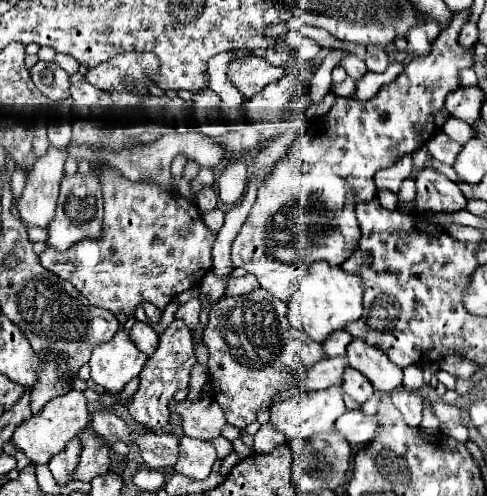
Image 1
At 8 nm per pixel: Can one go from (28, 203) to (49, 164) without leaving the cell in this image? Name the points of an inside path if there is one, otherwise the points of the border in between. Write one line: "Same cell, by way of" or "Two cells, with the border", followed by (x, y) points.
Same cell, by way of (35, 183)

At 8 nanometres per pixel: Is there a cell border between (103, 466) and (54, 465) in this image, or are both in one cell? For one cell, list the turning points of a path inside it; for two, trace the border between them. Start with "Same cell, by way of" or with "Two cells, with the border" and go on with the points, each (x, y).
Two cells, with the border (72, 480), (73, 472), (75, 471), (77, 464), (79, 463), (80, 455), (83, 451), (83, 445), (78, 441), (77, 437)

